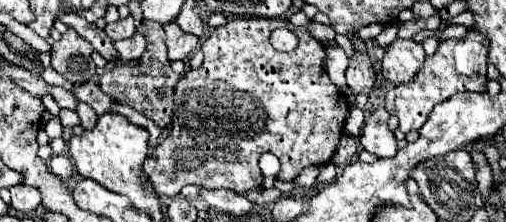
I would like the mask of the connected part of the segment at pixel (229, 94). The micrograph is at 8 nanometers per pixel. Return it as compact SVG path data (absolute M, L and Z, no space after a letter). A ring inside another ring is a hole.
M239 17L239 19L233 19L229 21L227 25L221 25L217 29L211 31L211 35L203 41L201 45L201 51L205 55L203 59L203 65L199 69L189 69L183 79L175 85L175 105L173 105L173 125L171 125L171 131L167 135L167 139L157 145L155 149L151 149L149 157L143 161L143 171L145 171L145 177L147 177L147 185L159 195L159 197L175 197L183 185L197 185L197 187L205 187L205 189L229 189L229 191L237 191L237 193L247 193L247 191L255 191L255 189L261 189L263 187L263 173L259 169L259 155L265 153L265 151L271 151L279 157L281 161L281 171L277 175L277 179L281 181L293 181L305 167L321 167L325 163L331 161L333 153L337 151L339 147L339 139L343 135L343 127L345 127L345 119L349 115L349 101L347 97L341 93L339 87L335 87L329 79L329 75L325 73L325 69L321 67L321 61L325 57L325 49L319 41L315 41L305 27L293 27L287 19L279 17L279 19L263 19L263 17ZM279 27L287 27L291 29L299 43L297 47L291 51L291 53L281 53L281 51L275 51L271 41L269 41L269 35L271 31L279 29Z

